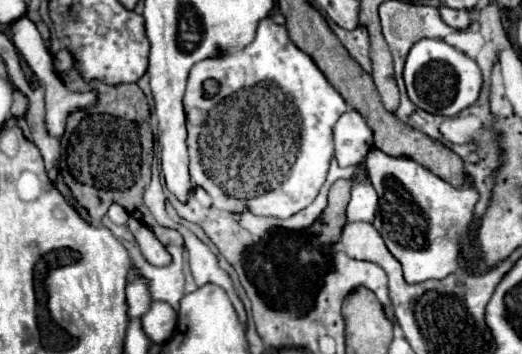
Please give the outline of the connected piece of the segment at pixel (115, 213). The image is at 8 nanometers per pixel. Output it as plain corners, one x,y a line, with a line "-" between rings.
113,204
111,208
109,208
109,214
107,214
109,218
111,218
111,222
115,222
115,224
125,224
127,220
129,220
129,214
125,212
125,208
121,208
119,204

